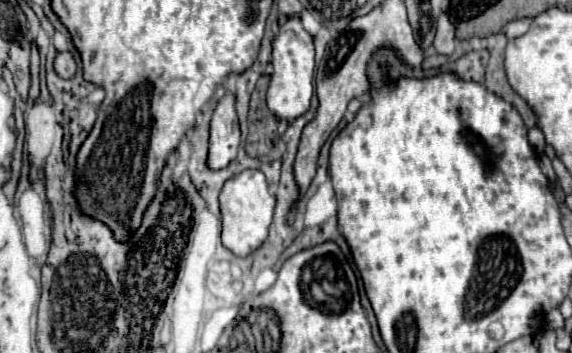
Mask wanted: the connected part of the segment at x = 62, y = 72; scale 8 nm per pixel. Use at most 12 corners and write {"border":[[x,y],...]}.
{"border":[[59,52],[55,72],[59,78],[71,78],[77,64],[69,52]]}

